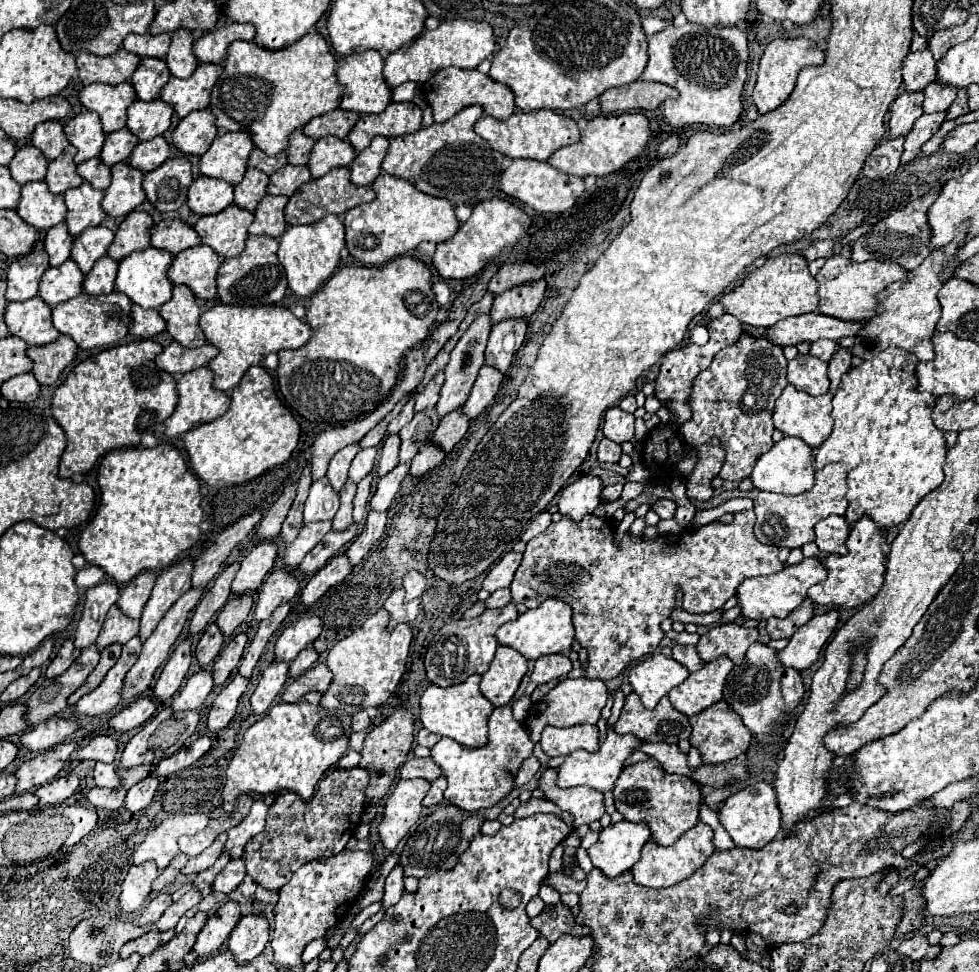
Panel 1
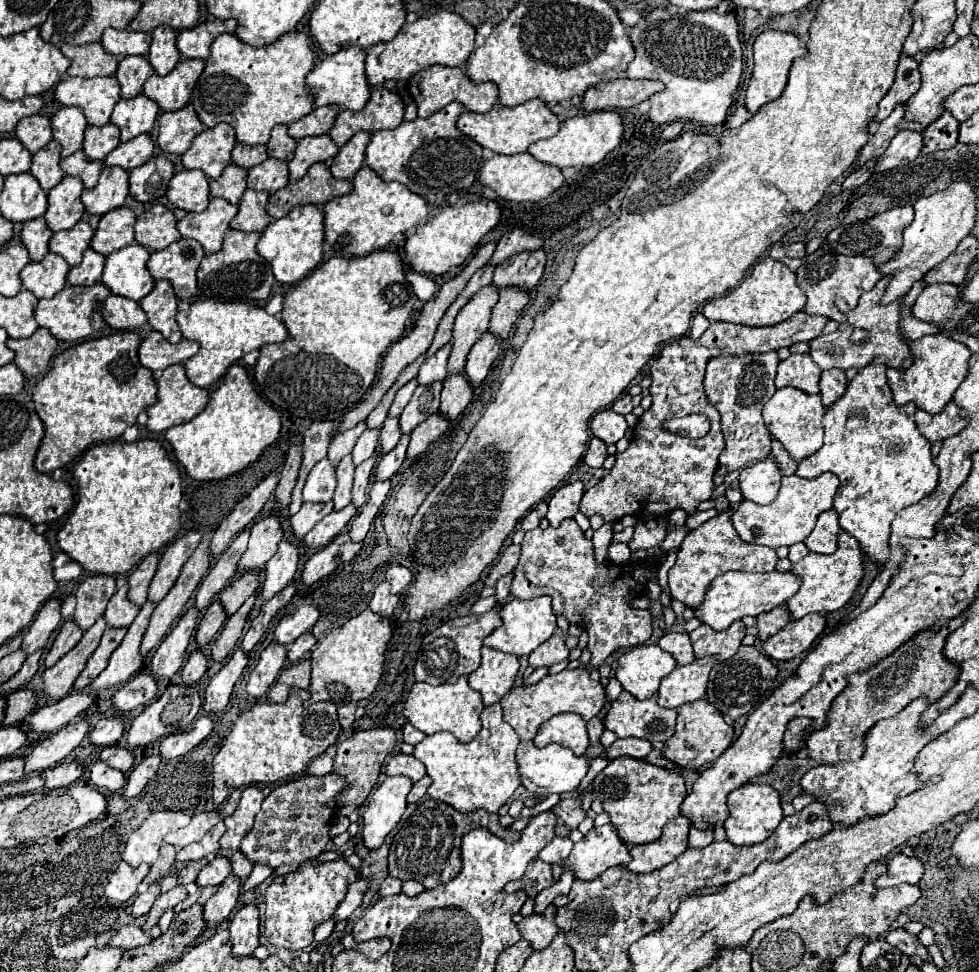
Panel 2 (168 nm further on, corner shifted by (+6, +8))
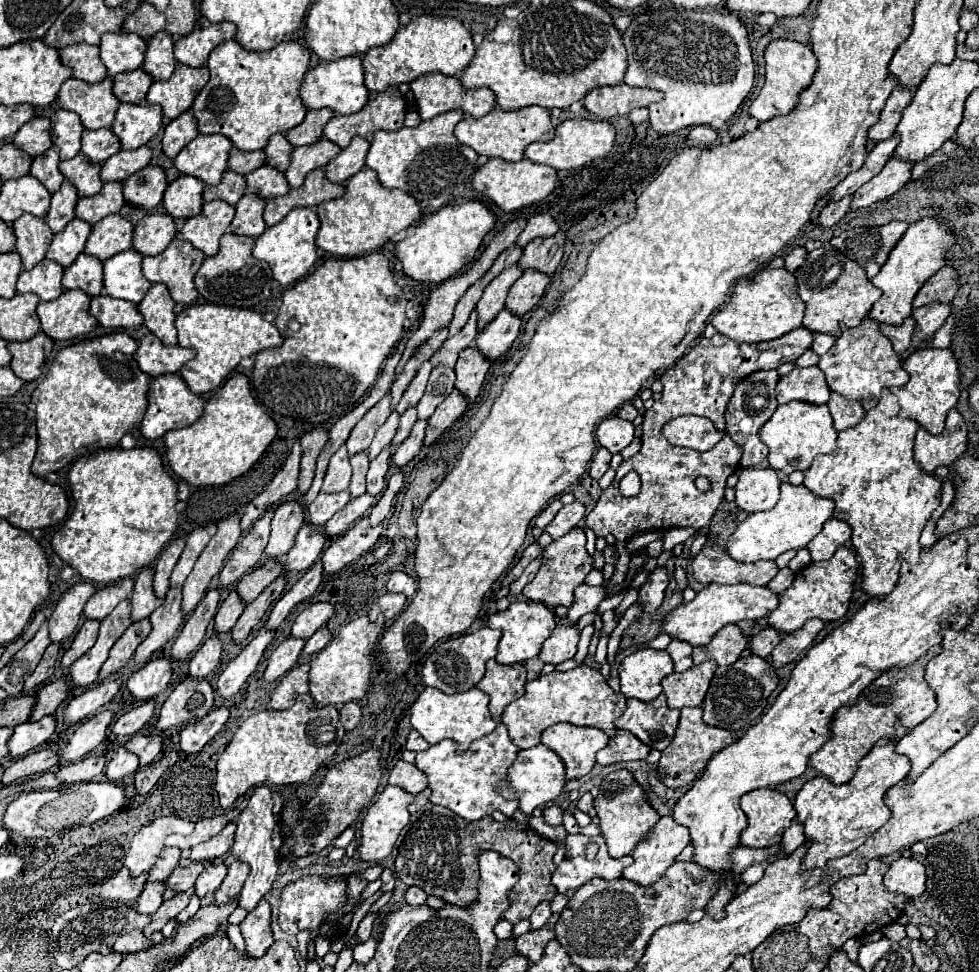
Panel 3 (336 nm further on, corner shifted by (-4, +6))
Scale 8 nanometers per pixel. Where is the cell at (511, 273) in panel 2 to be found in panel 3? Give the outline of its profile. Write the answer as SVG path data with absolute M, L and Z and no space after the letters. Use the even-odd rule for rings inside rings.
M557 234L553 238L537 238L537 240L529 242L523 248L523 256L519 260L521 270L539 270L539 272L551 276L557 270L559 262L561 262L563 240L565 240L565 236L563 234ZM551 246L559 246L559 250L557 250L557 254L553 258L547 256L547 252L549 252Z

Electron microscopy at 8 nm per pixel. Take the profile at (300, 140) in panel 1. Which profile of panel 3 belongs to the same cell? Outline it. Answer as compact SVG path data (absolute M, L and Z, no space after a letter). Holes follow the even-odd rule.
M275 134L275 136L271 136L271 140L265 148L267 164L285 172L291 164L291 152L293 152L293 144L289 144L285 134Z

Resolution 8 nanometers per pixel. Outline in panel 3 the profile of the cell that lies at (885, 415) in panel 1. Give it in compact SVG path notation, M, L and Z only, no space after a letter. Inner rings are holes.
M885 390L859 424L837 432L837 450L831 456L819 456L803 480L817 496L833 498L833 516L853 528L851 542L863 568L863 588L875 598L885 598L895 588L901 558L917 564L919 536L931 512L939 508L943 484L913 458L917 428L917 420L899 418L897 398Z

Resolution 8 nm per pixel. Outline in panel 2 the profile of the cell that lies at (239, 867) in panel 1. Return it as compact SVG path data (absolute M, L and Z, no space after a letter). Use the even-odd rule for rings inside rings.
M217 856L213 858L207 866L203 866L203 870L197 876L197 886L205 888L205 886L219 886L227 876L231 874L231 864L225 856Z

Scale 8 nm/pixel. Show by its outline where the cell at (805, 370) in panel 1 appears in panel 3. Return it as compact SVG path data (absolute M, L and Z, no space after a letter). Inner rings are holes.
M819 366L793 368L777 384L777 402L787 404L791 400L805 400L811 404L827 404L831 390L827 386L825 374Z

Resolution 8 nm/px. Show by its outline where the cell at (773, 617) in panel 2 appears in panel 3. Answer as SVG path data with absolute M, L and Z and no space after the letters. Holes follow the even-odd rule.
M765 626L753 636L753 640L749 642L749 648L753 654L767 658L771 654L771 650L775 648L775 644L779 644L779 642L781 642L781 632L773 626Z

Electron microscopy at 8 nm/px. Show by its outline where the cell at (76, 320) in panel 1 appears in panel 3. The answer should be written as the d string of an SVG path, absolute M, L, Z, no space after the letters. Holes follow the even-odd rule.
M65 290L53 302L41 302L37 306L41 330L53 340L81 340L97 328L89 304L89 294L79 290Z

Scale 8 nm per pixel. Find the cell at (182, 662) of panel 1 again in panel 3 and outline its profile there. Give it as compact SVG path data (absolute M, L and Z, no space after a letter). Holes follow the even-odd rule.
M211 588L205 594L205 598L201 600L201 604L193 610L193 614L183 624L183 628L181 628L175 644L171 646L169 656L173 660L185 662L199 648L199 644L203 644L207 626L213 620L217 608L219 608L219 600L221 600L221 596L219 596L219 590L217 588Z

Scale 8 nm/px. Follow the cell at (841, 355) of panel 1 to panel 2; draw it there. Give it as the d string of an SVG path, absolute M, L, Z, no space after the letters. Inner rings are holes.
M825 370L821 374L821 382L819 382L819 388L821 388L821 402L825 408L833 406L837 398L841 398L847 390L847 378L845 378L845 372L843 370Z

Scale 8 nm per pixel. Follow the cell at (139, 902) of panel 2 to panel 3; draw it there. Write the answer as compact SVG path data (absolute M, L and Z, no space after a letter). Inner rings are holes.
M147 882L143 894L137 900L137 912L139 914L155 914L163 902L163 892L165 892L163 882Z

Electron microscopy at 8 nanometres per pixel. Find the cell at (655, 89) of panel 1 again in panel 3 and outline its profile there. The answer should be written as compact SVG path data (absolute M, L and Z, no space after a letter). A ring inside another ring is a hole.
M627 84L601 86L585 96L585 108L599 120L609 120L615 116L627 116L637 106L649 106L663 100L661 90L633 88Z

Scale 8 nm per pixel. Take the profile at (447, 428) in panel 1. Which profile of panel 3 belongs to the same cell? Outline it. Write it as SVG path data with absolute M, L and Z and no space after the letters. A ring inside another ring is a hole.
M473 346L465 348L457 360L457 366L455 366L455 374L457 374L455 388L469 402L473 402L479 396L479 390L483 386L487 370L489 370L489 362L485 360L485 356Z

